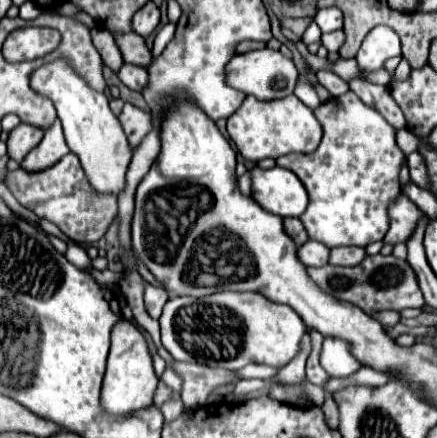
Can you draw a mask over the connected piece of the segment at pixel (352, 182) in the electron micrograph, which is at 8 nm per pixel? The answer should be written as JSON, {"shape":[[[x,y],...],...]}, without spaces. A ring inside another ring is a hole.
{"shape":[[[352,91],[328,99],[314,109],[314,115],[324,129],[318,149],[310,155],[282,155],[276,159],[280,167],[294,171],[308,191],[310,203],[300,217],[308,237],[324,243],[328,249],[342,245],[366,247],[382,241],[390,227],[388,207],[402,193],[398,173],[404,153],[396,145],[396,129]]]}

